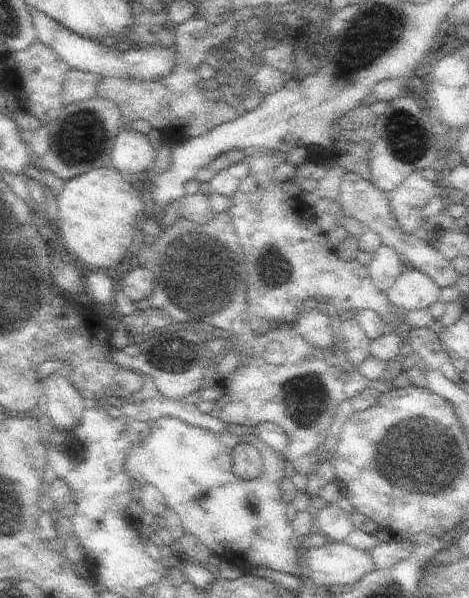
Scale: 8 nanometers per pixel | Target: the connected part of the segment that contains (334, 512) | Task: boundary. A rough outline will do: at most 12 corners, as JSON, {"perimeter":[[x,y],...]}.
{"perimeter":[[327,504],[315,512],[315,532],[345,542],[353,530],[351,510]]}

